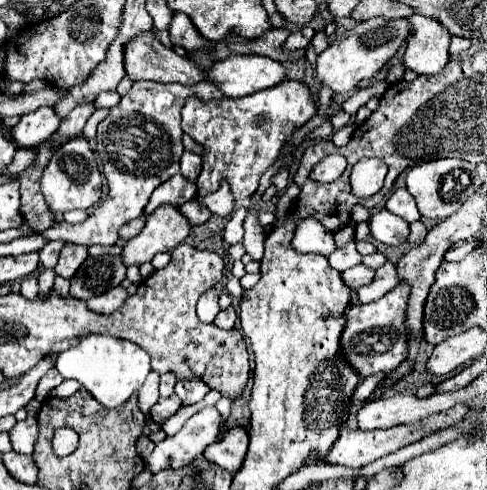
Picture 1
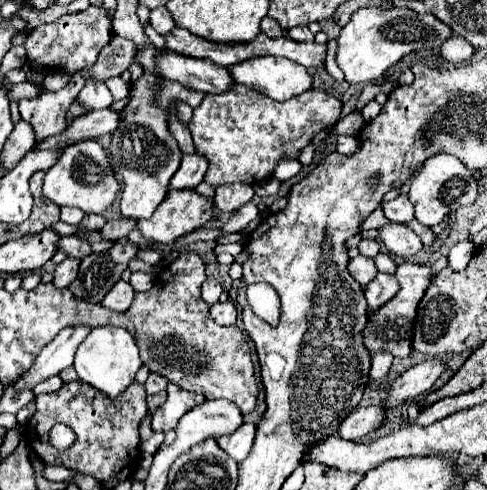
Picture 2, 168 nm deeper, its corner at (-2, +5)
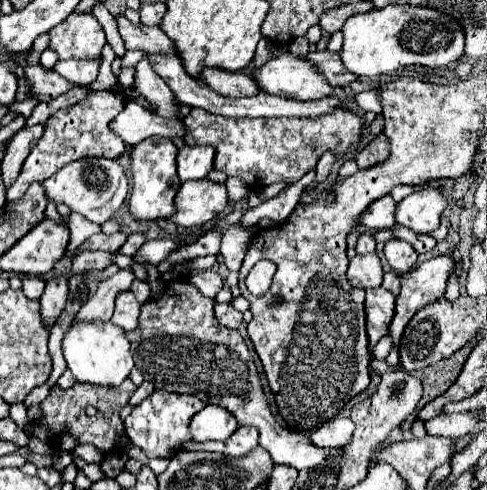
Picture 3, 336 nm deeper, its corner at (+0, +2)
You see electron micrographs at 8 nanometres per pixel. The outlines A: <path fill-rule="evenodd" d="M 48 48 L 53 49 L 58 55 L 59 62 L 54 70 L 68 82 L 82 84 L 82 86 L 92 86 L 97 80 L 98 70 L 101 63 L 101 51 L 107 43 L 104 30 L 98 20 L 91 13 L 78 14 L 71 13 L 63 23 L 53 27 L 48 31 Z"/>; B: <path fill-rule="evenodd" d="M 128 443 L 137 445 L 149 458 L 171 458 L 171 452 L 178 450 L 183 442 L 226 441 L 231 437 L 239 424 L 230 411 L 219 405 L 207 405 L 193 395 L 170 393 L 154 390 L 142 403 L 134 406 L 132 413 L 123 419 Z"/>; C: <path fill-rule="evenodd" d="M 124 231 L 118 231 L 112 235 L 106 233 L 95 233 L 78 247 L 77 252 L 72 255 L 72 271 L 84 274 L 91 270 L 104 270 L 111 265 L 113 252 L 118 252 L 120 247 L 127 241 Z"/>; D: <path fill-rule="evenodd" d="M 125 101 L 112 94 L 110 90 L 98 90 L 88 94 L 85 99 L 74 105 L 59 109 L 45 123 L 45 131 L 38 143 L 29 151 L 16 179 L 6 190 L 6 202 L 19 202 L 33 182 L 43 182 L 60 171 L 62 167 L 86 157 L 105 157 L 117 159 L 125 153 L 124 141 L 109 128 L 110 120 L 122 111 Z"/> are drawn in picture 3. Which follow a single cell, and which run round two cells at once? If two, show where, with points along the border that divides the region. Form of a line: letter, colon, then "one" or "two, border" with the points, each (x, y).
A: two, border (100, 58), (63, 59), (60, 61)
B: two, border (206, 406), (201, 408), (189, 420), (188, 433), (192, 439)
C: two, border (77, 252), (79, 250), (98, 249), (111, 253)
D: one

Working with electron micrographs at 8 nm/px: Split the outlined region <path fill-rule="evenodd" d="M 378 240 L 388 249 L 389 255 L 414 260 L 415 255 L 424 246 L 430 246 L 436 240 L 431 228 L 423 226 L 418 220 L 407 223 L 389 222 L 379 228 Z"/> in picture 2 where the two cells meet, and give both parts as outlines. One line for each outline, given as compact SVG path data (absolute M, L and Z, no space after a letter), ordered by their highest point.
M410 220L410 222L405 223L405 225L407 228L410 228L410 230L415 232L422 241L424 247L432 245L434 240L436 240L436 236L434 235L434 232L432 232L431 228L423 226L420 222L418 222L418 220Z
M389 222L379 228L378 240L388 249L389 255L414 260L415 255L423 247L419 237L407 228L405 223Z

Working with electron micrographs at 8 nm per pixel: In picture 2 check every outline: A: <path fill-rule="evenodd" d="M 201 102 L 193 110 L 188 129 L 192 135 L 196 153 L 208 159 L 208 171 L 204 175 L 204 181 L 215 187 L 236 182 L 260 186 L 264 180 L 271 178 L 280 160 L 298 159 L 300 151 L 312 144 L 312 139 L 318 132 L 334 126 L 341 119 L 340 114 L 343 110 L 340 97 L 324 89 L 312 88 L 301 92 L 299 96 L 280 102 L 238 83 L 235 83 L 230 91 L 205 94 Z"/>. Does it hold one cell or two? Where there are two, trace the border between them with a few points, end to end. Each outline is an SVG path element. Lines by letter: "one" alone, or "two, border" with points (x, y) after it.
A: one

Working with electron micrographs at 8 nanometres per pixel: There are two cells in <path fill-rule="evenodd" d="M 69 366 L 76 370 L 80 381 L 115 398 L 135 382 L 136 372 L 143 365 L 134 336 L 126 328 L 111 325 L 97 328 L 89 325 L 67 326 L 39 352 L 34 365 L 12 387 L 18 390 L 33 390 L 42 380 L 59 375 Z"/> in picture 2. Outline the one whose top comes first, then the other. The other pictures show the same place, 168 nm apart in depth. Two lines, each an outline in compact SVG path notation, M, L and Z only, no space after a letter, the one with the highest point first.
M67 326L50 341L27 370L12 386L18 390L33 390L39 382L50 376L59 375L62 370L73 366L78 345L92 331L92 326Z
M111 325L92 327L90 334L78 345L73 360L78 379L111 398L125 392L126 387L135 382L136 372L142 366L134 336L126 328Z

